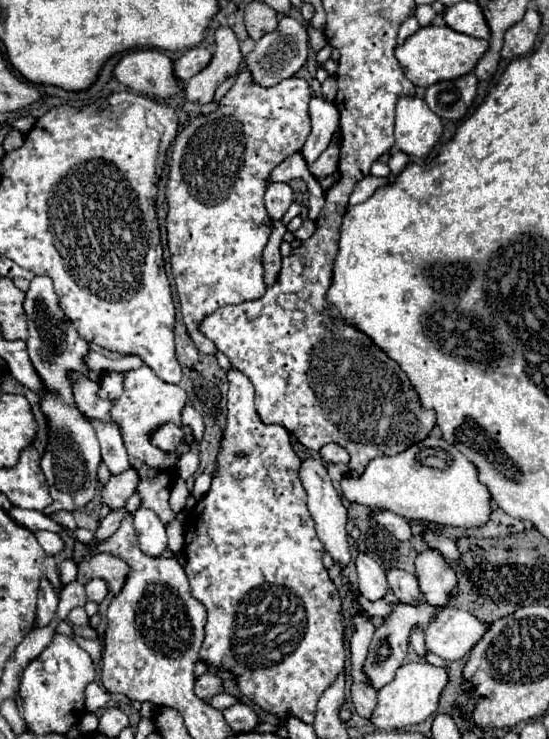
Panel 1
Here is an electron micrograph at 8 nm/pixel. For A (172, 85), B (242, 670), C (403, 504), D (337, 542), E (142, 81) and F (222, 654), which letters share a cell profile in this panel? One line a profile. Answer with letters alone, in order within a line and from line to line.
A E
B F
C
D

